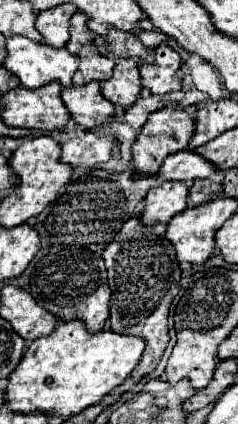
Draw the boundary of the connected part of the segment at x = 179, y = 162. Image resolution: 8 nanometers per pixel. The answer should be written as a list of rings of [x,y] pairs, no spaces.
[[[182,150],[182,152],[170,154],[164,160],[156,178],[192,182],[196,178],[214,178],[216,174],[218,174],[216,168],[212,168],[212,164],[208,164],[208,160],[200,160],[200,156],[196,156],[196,152]]]

